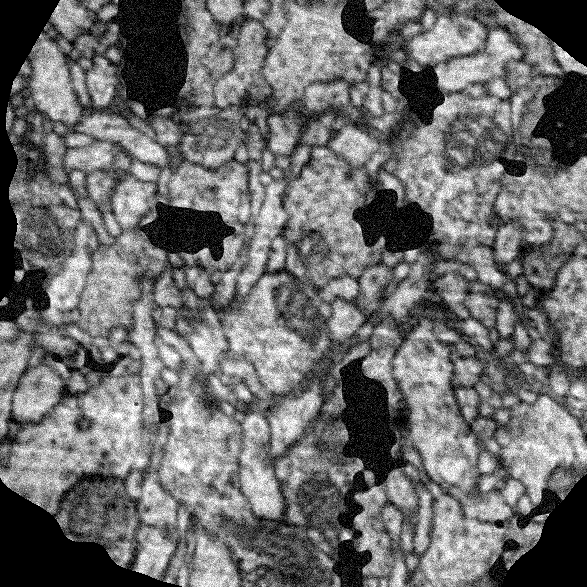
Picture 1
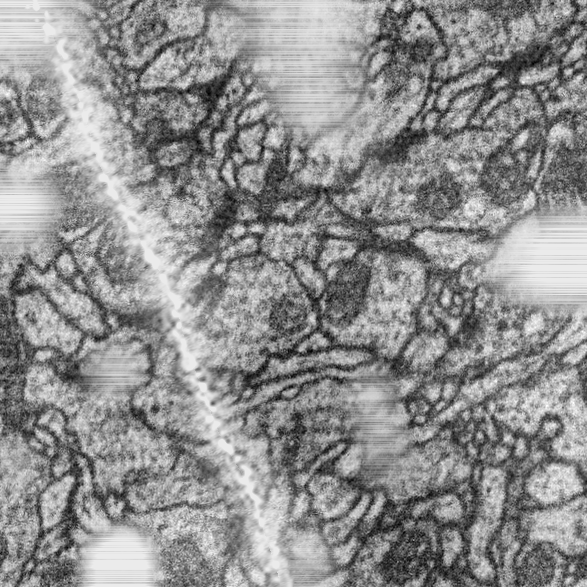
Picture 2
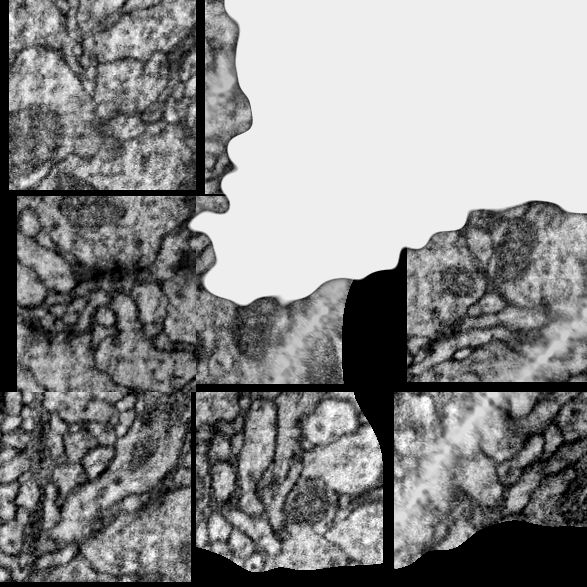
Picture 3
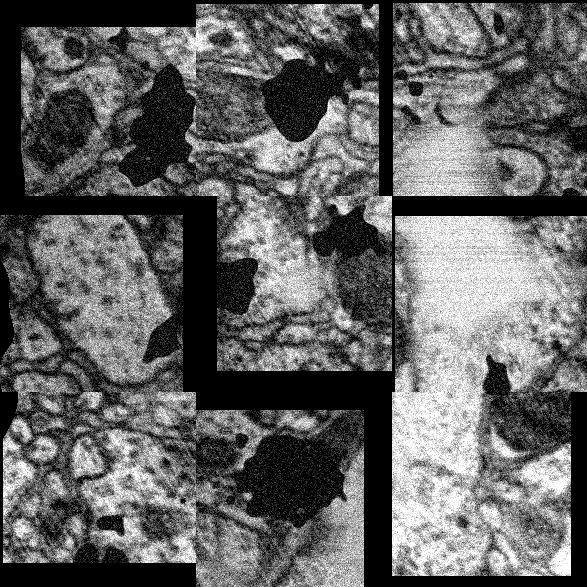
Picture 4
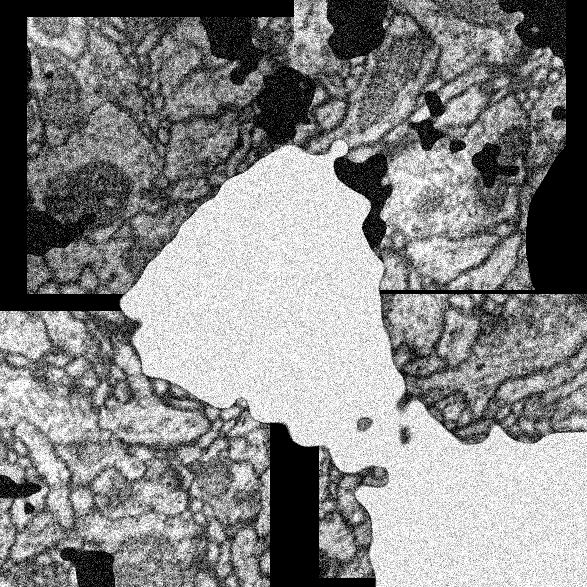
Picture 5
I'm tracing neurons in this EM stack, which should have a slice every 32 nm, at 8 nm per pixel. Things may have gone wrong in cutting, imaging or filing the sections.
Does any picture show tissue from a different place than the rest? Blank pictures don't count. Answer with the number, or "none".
4

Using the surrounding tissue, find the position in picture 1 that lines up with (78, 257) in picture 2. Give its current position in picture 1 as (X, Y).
(493, 101)

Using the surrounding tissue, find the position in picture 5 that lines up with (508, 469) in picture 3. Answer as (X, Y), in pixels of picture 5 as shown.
(364, 531)

